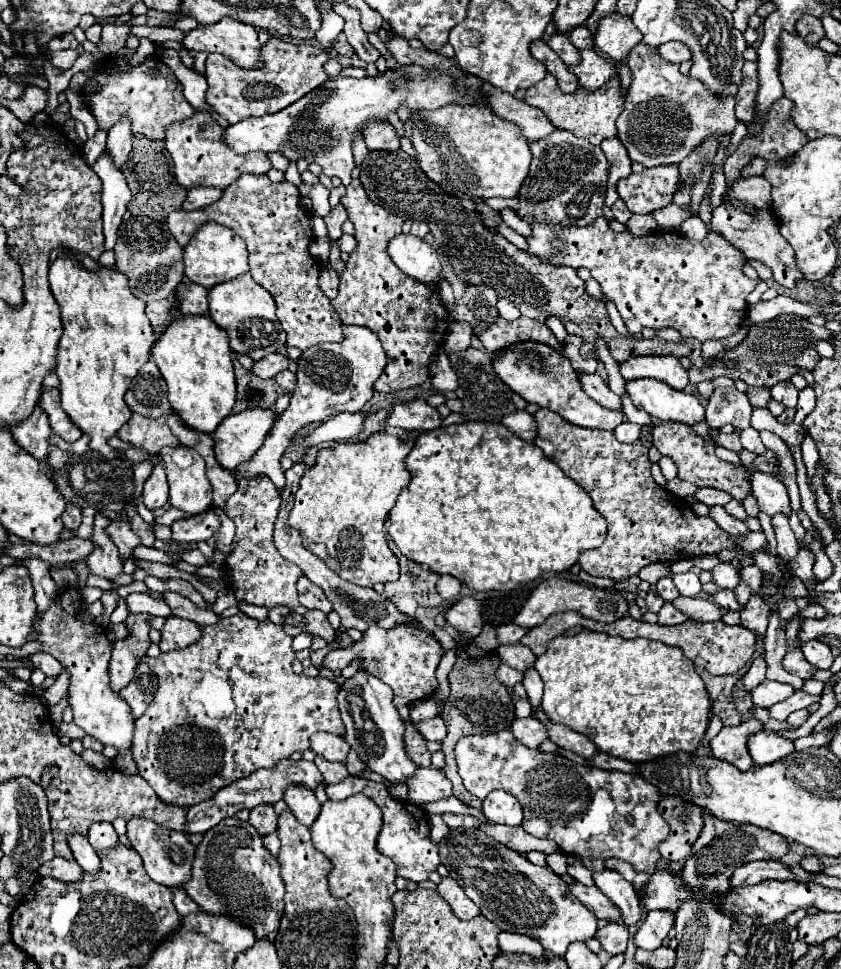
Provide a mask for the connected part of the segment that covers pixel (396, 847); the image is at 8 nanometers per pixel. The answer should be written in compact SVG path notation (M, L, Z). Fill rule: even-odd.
M348 777L340 783L334 785L326 785L326 795L332 801L344 801L356 793L364 793L366 797L370 797L384 815L384 827L378 835L378 851L384 853L386 857L390 857L396 863L396 871L400 877L422 883L428 879L428 873L434 871L440 865L440 857L438 857L438 845L432 843L430 839L430 827L428 827L428 815L420 809L414 807L408 801L398 801L394 797L390 797L388 789L382 783L374 783L368 779L356 779L356 777Z

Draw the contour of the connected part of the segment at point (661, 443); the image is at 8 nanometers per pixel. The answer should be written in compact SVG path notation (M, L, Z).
M668 421L668 423L656 423L652 427L652 443L654 447L670 457L676 467L678 467L678 477L684 481L690 481L698 487L714 487L720 489L728 495L732 495L734 499L738 499L740 503L746 499L746 495L752 491L750 485L750 469L746 469L744 465L736 467L728 461L722 461L716 457L714 453L714 441L710 437L702 437L698 433L694 433L694 429L690 425L684 423L676 423L676 421Z

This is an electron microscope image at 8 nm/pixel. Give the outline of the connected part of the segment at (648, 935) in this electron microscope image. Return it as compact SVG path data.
M648 911L644 923L640 925L634 943L642 949L658 949L662 939L674 927L674 913L672 911Z

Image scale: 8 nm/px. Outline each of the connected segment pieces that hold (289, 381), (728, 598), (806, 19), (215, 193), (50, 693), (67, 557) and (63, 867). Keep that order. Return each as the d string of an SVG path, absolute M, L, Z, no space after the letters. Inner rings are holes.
M284 369L284 371L280 371L280 373L276 375L276 383L278 383L280 387L284 387L286 391L292 391L292 389L294 389L294 381L296 381L296 375L294 375L292 371L288 371L288 369Z
M724 589L724 591L718 591L714 595L714 603L726 611L742 611L742 607L738 605L736 597L734 597L734 591L732 589Z
M802 15L796 23L796 33L808 43L808 45L818 45L818 41L824 37L824 29L818 17L814 15Z
M194 187L188 191L188 197L184 201L184 209L186 211L194 211L194 209L202 209L212 205L214 201L218 201L222 197L222 189L210 189L210 187Z
M62 671L62 675L56 679L56 683L42 695L42 701L46 707L54 707L60 703L60 699L66 695L68 691L68 673Z
M80 537L64 539L46 547L42 545L12 545L10 547L10 555L14 555L16 559L26 559L34 555L34 557L40 557L42 561L48 561L50 565L84 559L90 555L90 551L92 551L92 543Z
M54 857L52 861L46 861L44 865L38 867L38 875L40 877L54 877L58 881L80 881L84 871L76 861L68 861L62 857Z

